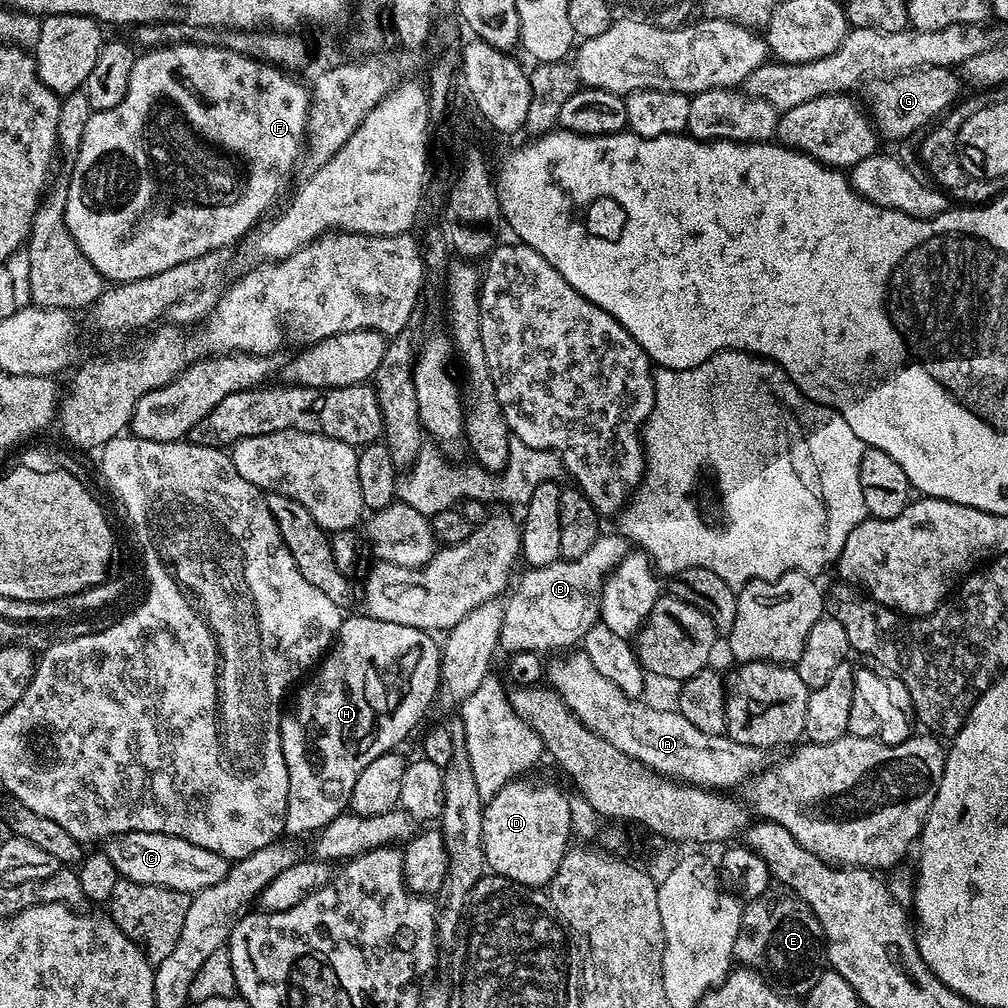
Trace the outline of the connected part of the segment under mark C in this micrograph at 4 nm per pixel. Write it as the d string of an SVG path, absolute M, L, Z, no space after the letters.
M123 832L121 836L111 837L102 851L114 862L123 879L189 894L206 890L206 886L214 886L214 882L222 882L230 867L230 861L222 854L214 854L214 850L194 846L194 842L186 842L184 836L157 832Z

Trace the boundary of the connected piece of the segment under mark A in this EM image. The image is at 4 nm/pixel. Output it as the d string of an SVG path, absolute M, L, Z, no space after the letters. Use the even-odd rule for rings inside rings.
M576 650L568 655L572 654L547 665L547 683L586 727L606 738L622 754L661 775L712 790L732 790L735 784L743 785L765 767L765 749L739 744L726 734L711 736L698 730L679 710L655 708L652 704L643 704L643 699L622 694L614 682L594 670L594 662L590 662L586 653Z

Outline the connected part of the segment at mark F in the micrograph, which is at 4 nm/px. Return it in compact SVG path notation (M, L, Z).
M185 42L141 51L134 62L134 70L130 70L130 86L126 90L126 98L122 98L122 102L110 110L93 112L86 122L82 146L75 162L70 165L72 176L67 177L64 217L74 242L78 242L82 254L90 258L94 270L98 270L105 281L125 284L138 278L150 278L154 274L162 274L162 270L170 270L178 263L189 262L207 252L232 246L239 236L244 236L251 230L256 219L275 202L276 195L287 186L296 162L298 166L305 151L309 89L305 85L303 88L292 77L295 75L274 64L266 64L262 60L255 60L253 56L244 56L241 52L232 52L223 46L212 47L211 43Z

